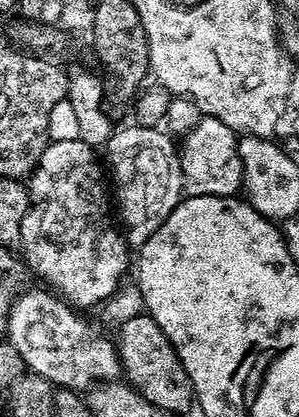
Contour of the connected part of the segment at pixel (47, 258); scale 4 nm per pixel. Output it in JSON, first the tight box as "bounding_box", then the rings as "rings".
{"bounding_box":[21,136,132,308],"rings":[[[77,136],[51,141],[40,156],[34,173],[29,175],[30,207],[22,225],[21,257],[31,271],[43,278],[51,291],[57,292],[75,308],[82,306],[101,307],[123,285],[126,265],[131,265],[132,254],[123,231],[112,217],[112,198],[108,193],[108,182],[102,179],[103,163],[96,155],[95,147]]]}

